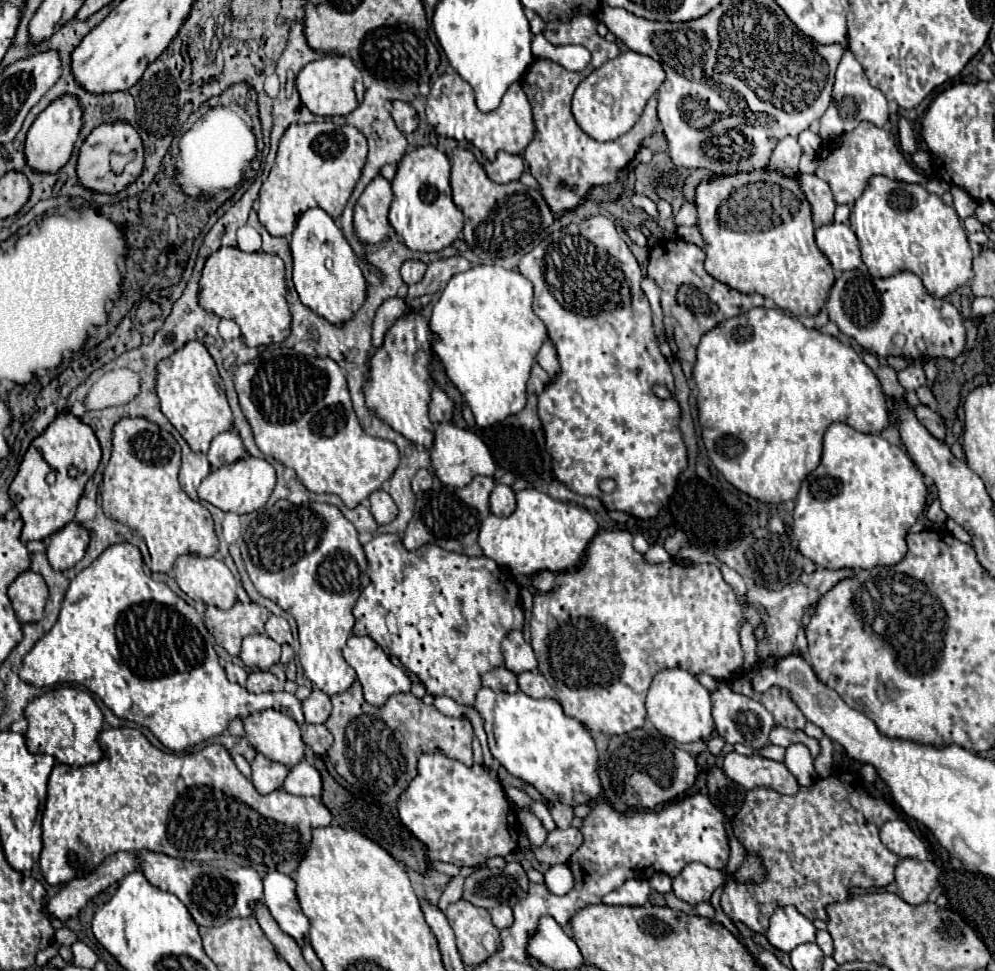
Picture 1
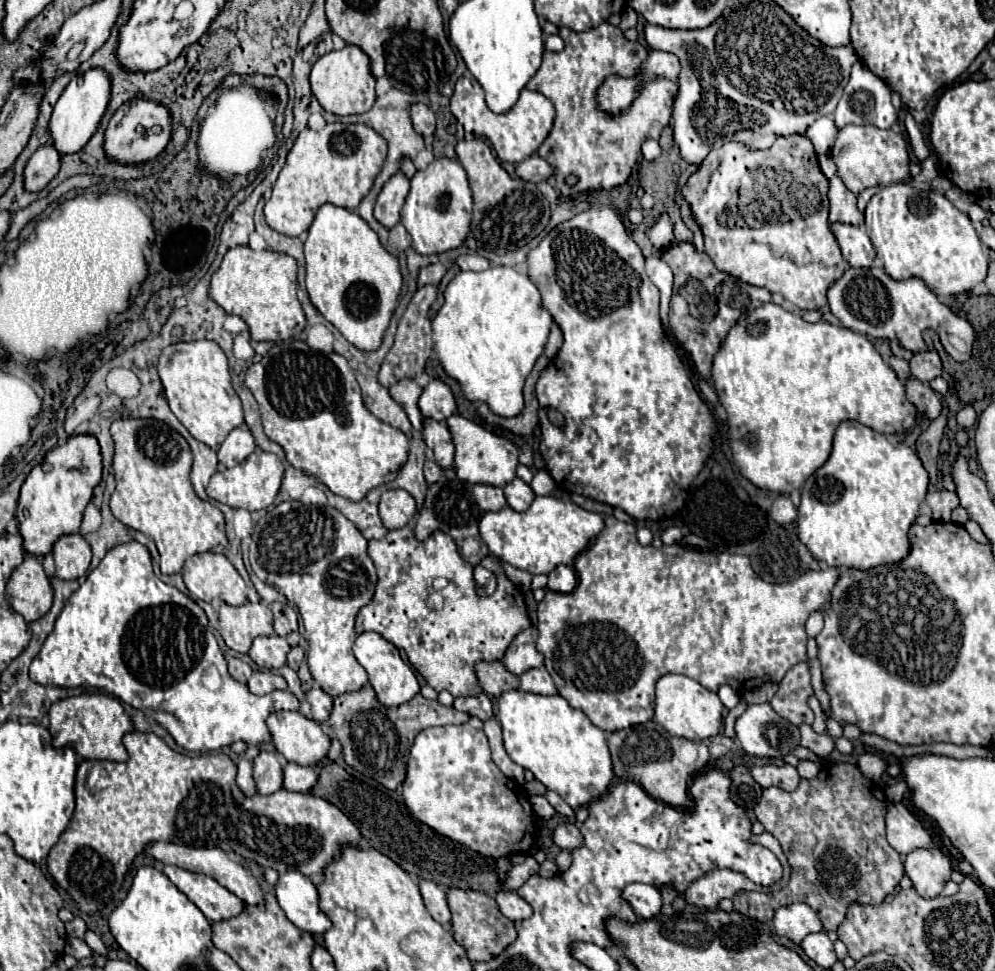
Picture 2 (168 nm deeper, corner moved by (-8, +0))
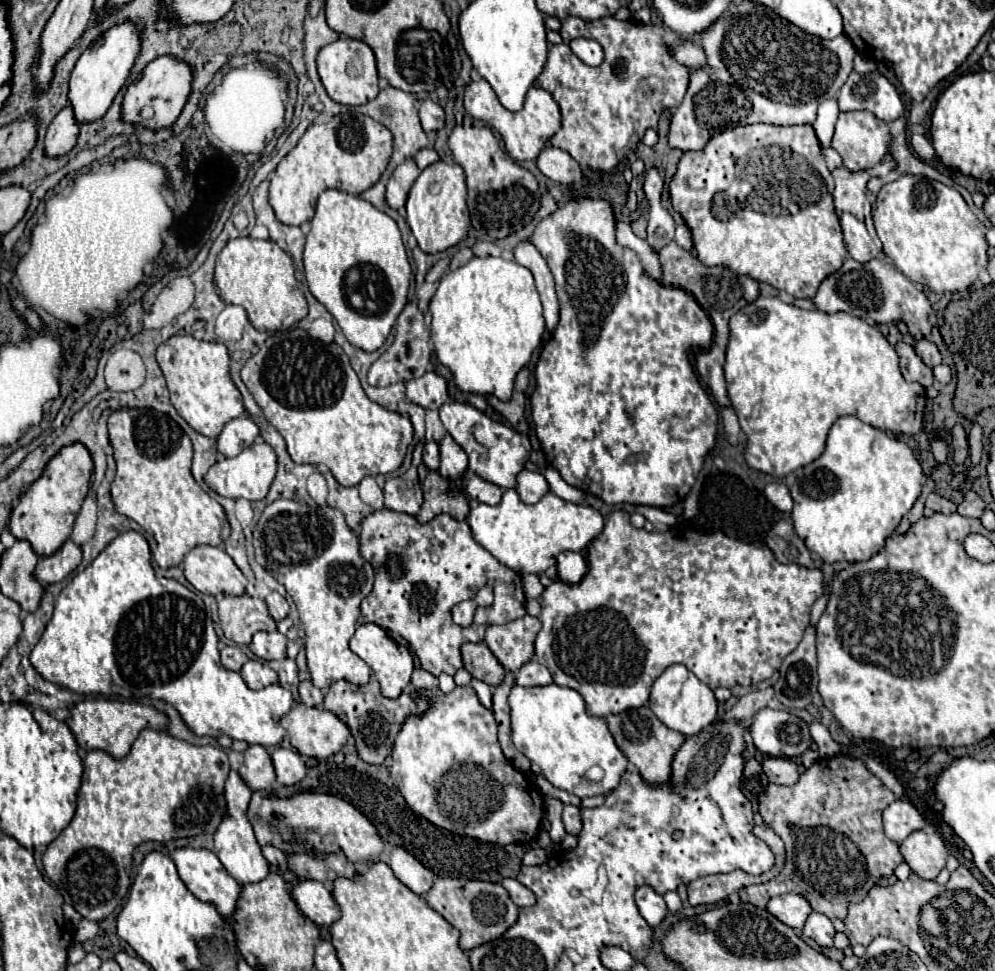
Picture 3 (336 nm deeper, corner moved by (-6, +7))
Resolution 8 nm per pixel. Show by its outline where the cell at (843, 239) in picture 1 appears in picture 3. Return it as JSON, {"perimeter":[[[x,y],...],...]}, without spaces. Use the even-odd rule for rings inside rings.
{"perimeter":[[[843,213],[841,215],[841,227],[843,227],[843,239],[847,245],[849,255],[859,261],[859,263],[867,263],[873,257],[877,257],[877,245],[871,239],[871,235],[865,229],[865,223],[855,219],[851,213]]]}

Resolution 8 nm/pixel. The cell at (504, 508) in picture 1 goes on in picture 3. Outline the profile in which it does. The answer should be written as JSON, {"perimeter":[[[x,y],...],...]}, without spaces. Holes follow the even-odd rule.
{"perimeter":[[[521,471],[517,477],[517,493],[523,503],[537,503],[549,491],[549,483],[541,471]]]}

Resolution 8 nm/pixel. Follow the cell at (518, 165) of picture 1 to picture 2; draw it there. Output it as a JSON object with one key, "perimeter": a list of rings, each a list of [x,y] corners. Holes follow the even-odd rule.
{"perimeter":[[[533,154],[527,160],[515,164],[515,176],[519,176],[521,180],[537,184],[537,182],[547,180],[549,176],[553,176],[553,168],[543,158],[539,158],[537,154]]]}

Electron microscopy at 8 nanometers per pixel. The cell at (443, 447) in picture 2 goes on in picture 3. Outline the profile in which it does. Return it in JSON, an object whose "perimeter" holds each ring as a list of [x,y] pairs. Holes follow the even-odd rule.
{"perimeter":[[[445,435],[441,439],[441,465],[439,473],[445,479],[457,479],[467,471],[467,453],[451,439],[451,435]]]}

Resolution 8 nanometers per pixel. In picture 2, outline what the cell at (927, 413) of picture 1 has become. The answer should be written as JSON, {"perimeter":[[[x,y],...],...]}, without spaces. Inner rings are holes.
{"perimeter":[[[909,378],[905,382],[905,392],[911,404],[929,420],[935,420],[941,414],[941,400],[939,396],[929,388],[929,384],[919,382],[917,378]]]}

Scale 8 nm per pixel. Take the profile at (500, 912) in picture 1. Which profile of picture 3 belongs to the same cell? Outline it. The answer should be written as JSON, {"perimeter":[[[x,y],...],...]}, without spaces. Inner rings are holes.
{"perimeter":[[[503,879],[503,887],[509,891],[509,895],[517,907],[535,905],[535,893],[531,889],[523,887],[517,879]]]}

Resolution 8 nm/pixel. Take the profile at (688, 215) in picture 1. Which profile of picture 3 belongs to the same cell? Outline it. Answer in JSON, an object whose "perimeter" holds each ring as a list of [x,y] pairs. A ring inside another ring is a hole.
{"perimeter":[[[677,225],[677,235],[675,235],[675,243],[679,243],[679,247],[683,247],[685,251],[693,249],[693,241],[691,241],[691,231],[685,225]]]}

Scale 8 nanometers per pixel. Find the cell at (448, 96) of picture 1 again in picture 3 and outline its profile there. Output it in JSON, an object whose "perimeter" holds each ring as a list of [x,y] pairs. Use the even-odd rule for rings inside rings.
{"perimeter":[[[485,79],[471,81],[467,85],[463,103],[465,103],[465,109],[471,117],[485,121],[487,125],[491,125],[493,129],[497,129],[501,133],[501,137],[505,141],[505,149],[515,161],[535,161],[539,157],[541,149],[545,147],[545,143],[561,129],[561,111],[559,111],[557,101],[545,89],[539,89],[539,87],[529,89],[527,99],[525,99],[525,107],[517,113],[507,111],[499,103],[493,87]]]}

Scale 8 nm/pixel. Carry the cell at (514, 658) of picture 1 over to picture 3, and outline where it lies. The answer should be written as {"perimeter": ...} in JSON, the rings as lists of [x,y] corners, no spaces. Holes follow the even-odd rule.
{"perimeter":[[[525,615],[505,625],[489,625],[485,631],[485,643],[507,671],[517,671],[533,659],[533,643],[539,629],[541,621]]]}

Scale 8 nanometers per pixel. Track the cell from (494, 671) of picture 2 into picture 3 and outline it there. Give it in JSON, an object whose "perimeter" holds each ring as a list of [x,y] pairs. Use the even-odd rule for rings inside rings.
{"perimeter":[[[485,641],[463,643],[461,645],[461,657],[463,657],[463,667],[473,677],[485,681],[491,687],[497,687],[503,681],[505,669],[495,659],[495,655],[489,651],[489,647],[487,647]]]}

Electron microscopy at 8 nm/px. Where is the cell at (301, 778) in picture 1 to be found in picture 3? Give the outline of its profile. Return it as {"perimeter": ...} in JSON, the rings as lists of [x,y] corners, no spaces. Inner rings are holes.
{"perimeter":[[[277,747],[271,751],[273,767],[277,767],[277,783],[279,785],[293,785],[305,777],[305,763],[297,751]]]}

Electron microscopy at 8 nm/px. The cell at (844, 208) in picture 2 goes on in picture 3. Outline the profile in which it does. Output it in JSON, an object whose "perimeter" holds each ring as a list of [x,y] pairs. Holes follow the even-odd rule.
{"perimeter":[[[891,159],[871,167],[871,171],[853,173],[847,167],[835,169],[833,171],[833,179],[835,179],[835,191],[833,191],[835,209],[839,213],[851,213],[859,221],[863,221],[863,205],[865,205],[867,181],[871,177],[885,177],[885,175],[891,173],[891,169],[893,169]]]}

